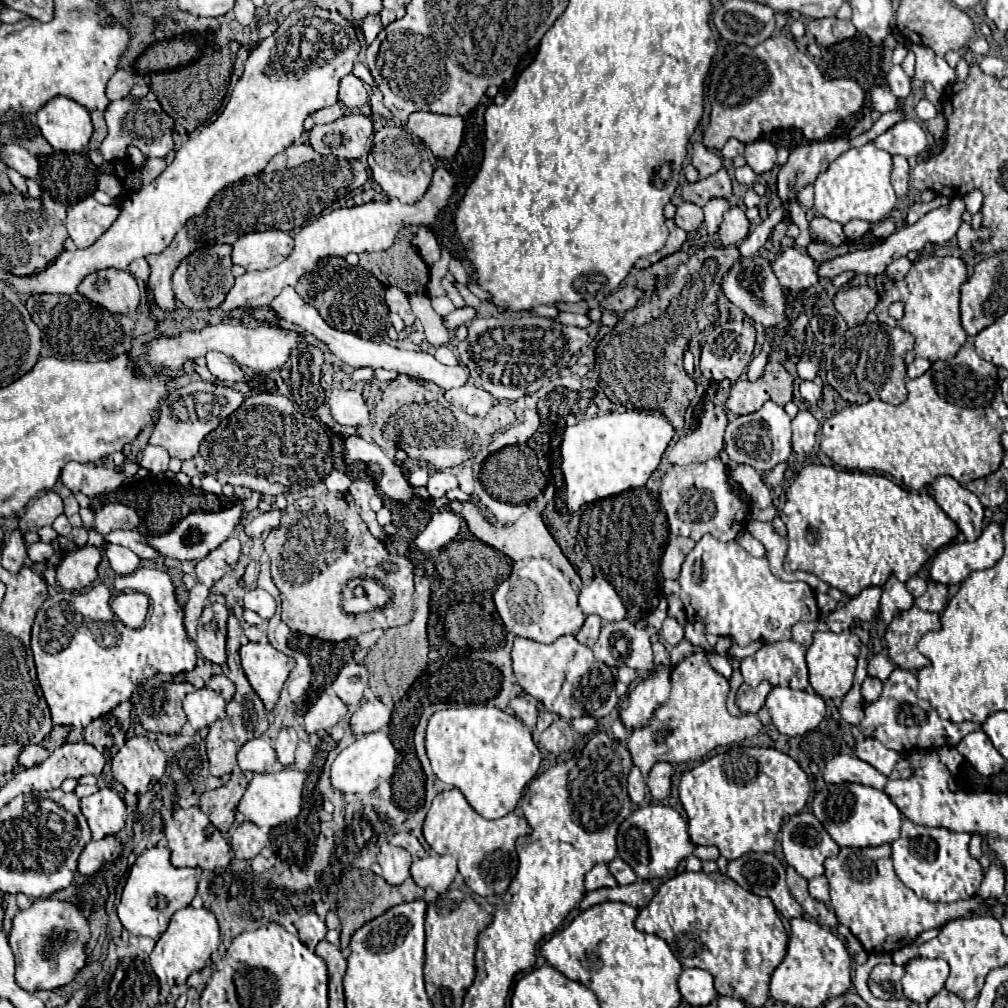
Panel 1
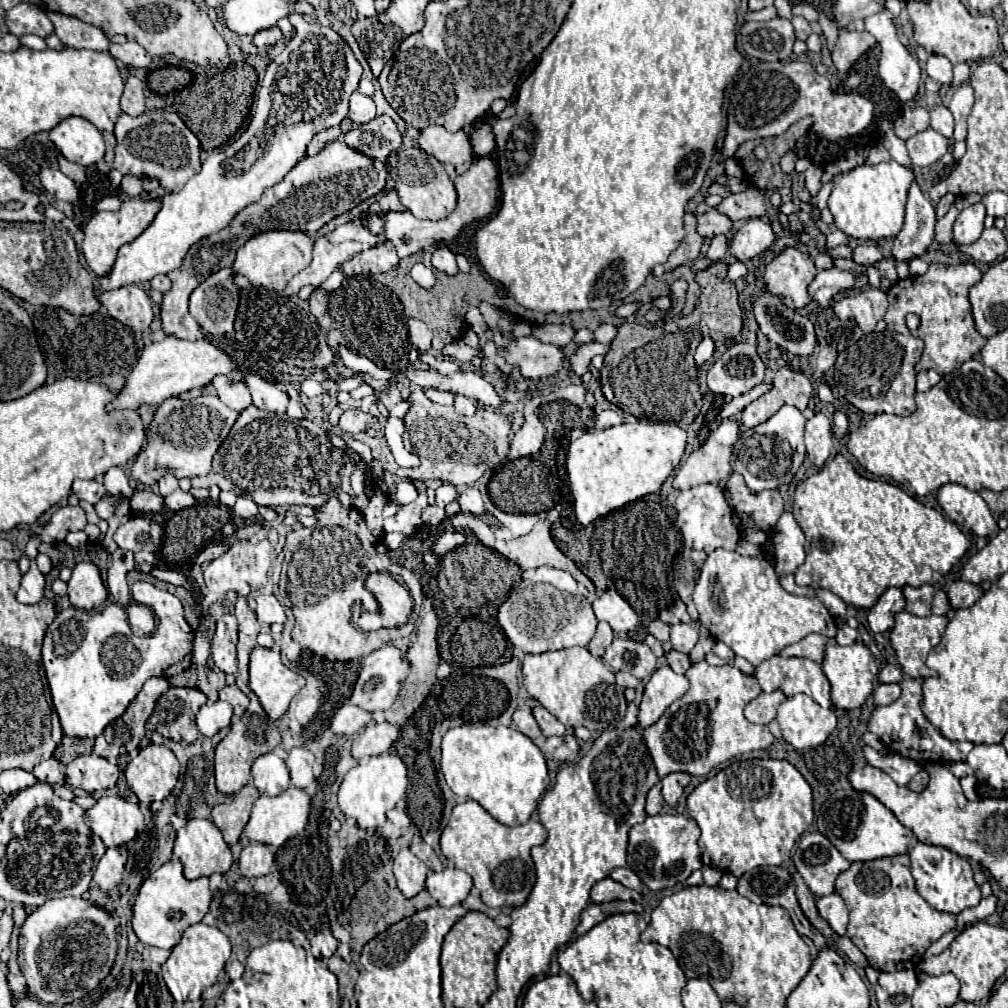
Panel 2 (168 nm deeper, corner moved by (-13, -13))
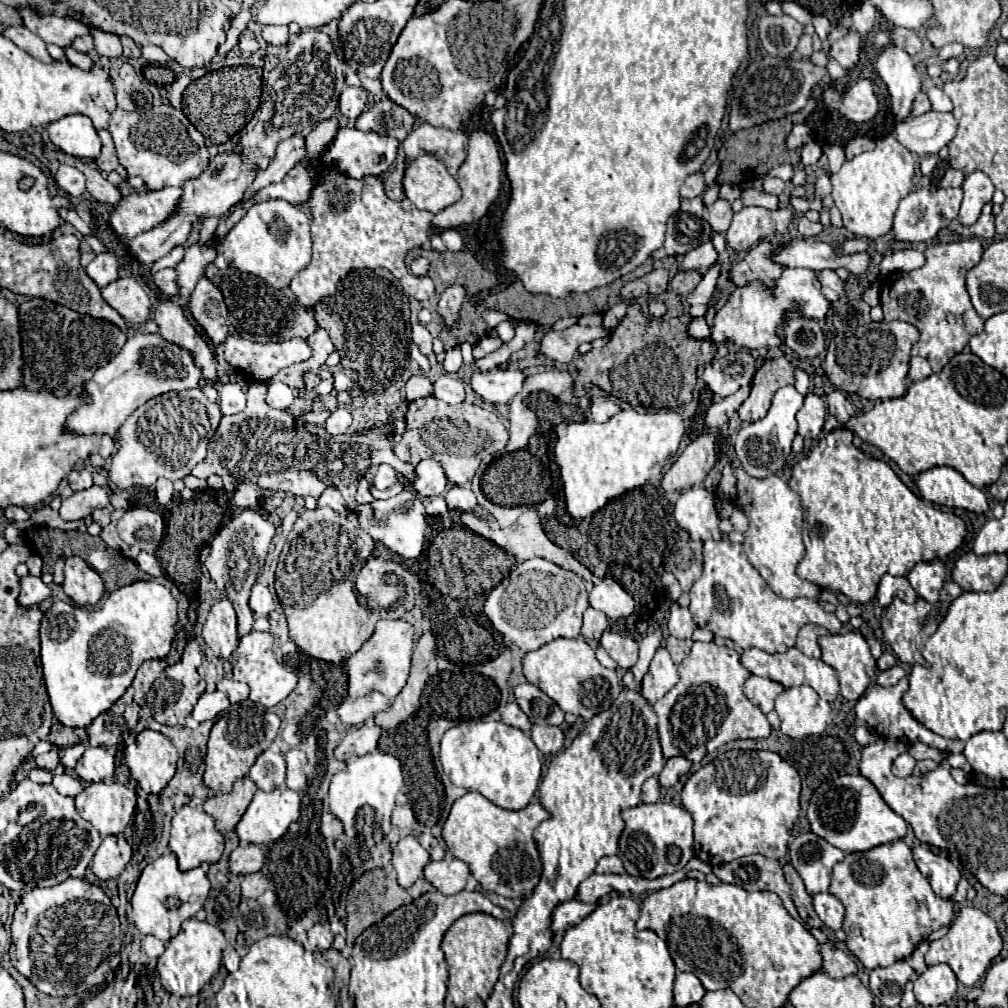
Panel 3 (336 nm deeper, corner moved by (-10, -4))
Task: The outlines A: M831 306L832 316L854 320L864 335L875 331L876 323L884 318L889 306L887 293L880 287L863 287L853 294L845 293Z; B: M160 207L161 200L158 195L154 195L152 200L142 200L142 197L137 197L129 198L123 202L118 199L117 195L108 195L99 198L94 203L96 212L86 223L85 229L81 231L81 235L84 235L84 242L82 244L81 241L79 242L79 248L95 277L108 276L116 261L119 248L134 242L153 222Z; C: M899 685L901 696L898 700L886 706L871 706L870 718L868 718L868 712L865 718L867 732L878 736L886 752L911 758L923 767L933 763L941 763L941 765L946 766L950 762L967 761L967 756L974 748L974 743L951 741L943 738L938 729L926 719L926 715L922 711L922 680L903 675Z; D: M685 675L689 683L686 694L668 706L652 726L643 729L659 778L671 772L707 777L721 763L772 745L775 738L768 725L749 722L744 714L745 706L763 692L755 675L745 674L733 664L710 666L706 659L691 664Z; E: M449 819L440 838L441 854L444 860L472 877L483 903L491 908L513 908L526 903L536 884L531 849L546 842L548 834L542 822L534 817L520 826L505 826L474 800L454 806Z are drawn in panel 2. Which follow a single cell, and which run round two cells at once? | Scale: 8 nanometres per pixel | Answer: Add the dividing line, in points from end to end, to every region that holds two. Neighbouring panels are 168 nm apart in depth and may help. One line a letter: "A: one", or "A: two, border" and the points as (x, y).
A: one
B: two, border (122, 202), (117, 210), (98, 210), (96, 212)
C: one
D: one
E: one

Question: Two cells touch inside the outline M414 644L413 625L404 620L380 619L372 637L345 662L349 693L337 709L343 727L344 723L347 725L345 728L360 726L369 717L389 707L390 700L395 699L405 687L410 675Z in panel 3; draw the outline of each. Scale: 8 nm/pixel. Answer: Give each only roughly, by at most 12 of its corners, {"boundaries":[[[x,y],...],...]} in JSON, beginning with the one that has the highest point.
{"boundaries":[[[380,619],[345,662],[348,698],[395,699],[410,675],[413,625]],[[382,693],[346,698],[337,713],[345,728],[366,722],[389,707]]]}

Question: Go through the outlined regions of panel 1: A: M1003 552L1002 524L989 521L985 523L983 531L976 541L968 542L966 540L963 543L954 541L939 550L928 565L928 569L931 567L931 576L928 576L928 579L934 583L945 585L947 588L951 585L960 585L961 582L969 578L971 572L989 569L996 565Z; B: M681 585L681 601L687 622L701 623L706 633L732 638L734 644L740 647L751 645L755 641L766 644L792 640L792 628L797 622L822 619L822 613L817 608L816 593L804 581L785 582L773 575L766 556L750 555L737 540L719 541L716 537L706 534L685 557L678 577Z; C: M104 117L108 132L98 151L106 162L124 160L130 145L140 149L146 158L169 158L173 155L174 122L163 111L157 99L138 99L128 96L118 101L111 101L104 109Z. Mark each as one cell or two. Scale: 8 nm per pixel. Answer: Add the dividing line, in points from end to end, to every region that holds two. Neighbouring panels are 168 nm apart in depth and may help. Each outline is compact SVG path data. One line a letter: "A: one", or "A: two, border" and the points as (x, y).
A: one
B: one
C: one

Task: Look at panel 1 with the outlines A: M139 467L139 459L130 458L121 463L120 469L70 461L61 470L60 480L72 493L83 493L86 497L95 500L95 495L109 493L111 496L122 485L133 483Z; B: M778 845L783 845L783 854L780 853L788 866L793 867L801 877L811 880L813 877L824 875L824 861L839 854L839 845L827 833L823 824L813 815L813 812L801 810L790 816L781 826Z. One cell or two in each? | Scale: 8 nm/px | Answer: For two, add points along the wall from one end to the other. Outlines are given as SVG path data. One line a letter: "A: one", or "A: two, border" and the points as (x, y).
A: one
B: one

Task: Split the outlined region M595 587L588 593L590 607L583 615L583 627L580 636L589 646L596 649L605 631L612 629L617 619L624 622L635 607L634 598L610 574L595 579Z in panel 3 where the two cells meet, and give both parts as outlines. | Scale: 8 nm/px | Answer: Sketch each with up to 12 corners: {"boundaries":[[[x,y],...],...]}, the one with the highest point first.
{"boundaries":[[[610,574],[595,579],[590,607],[624,622],[634,598]],[[593,607],[583,615],[580,636],[596,649],[609,618]]]}

